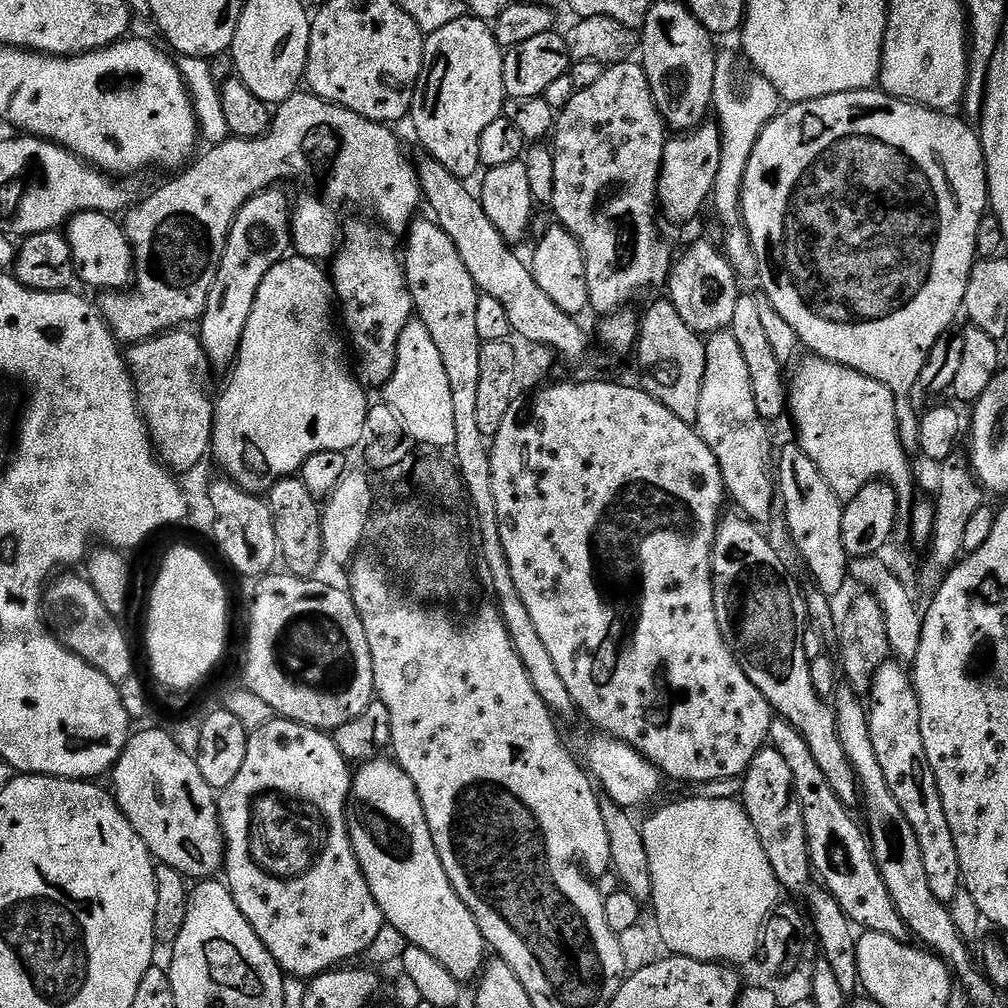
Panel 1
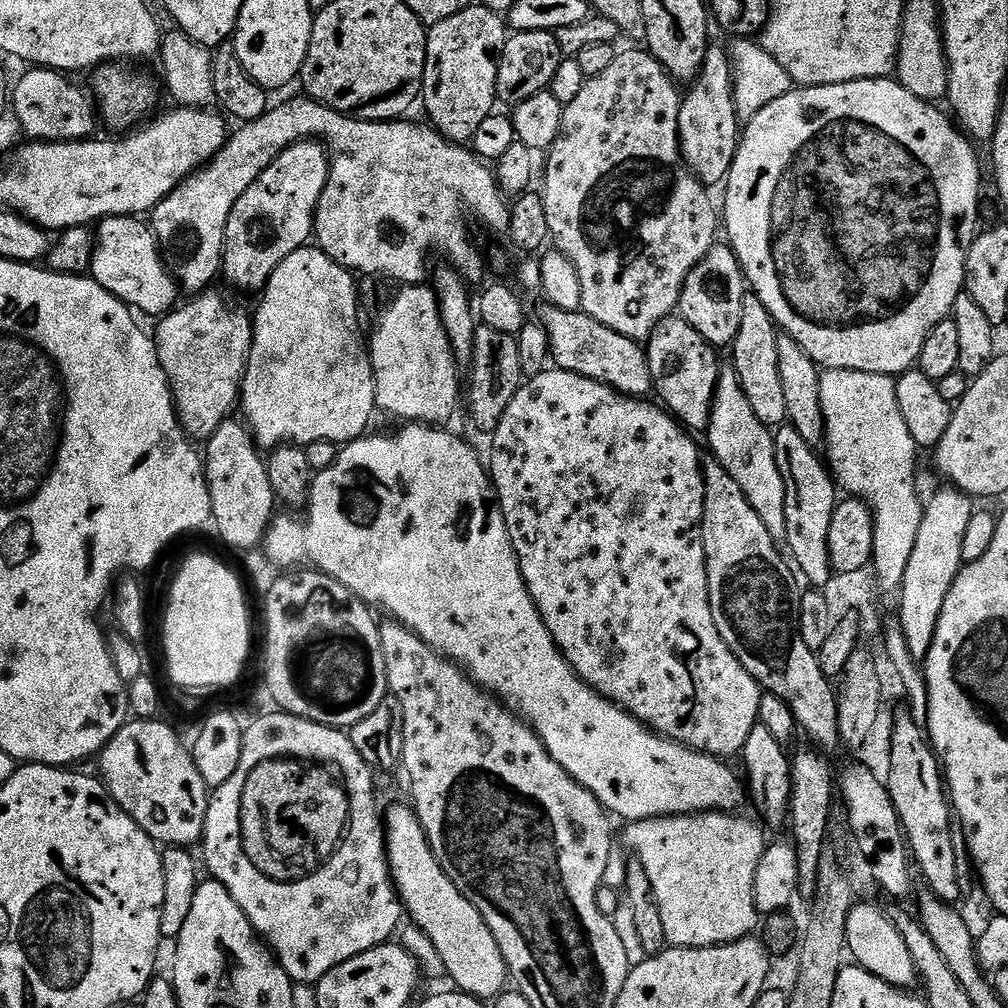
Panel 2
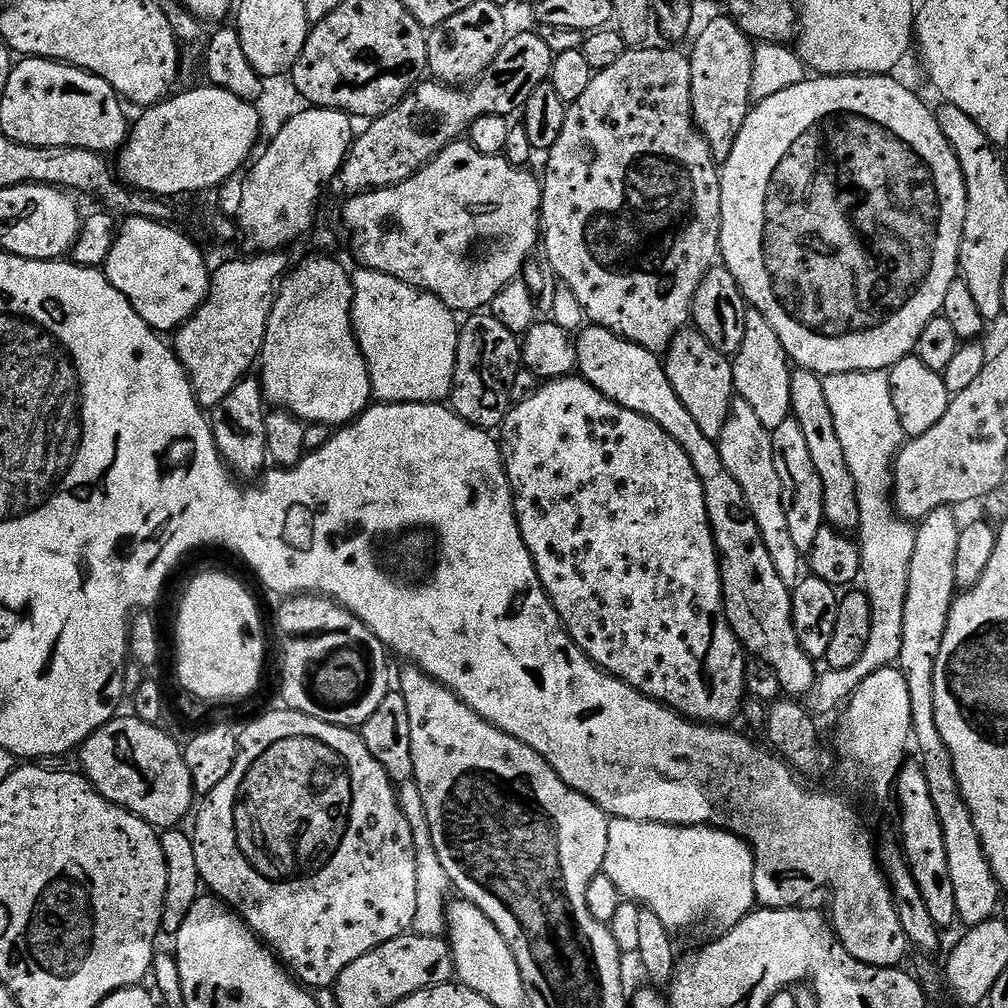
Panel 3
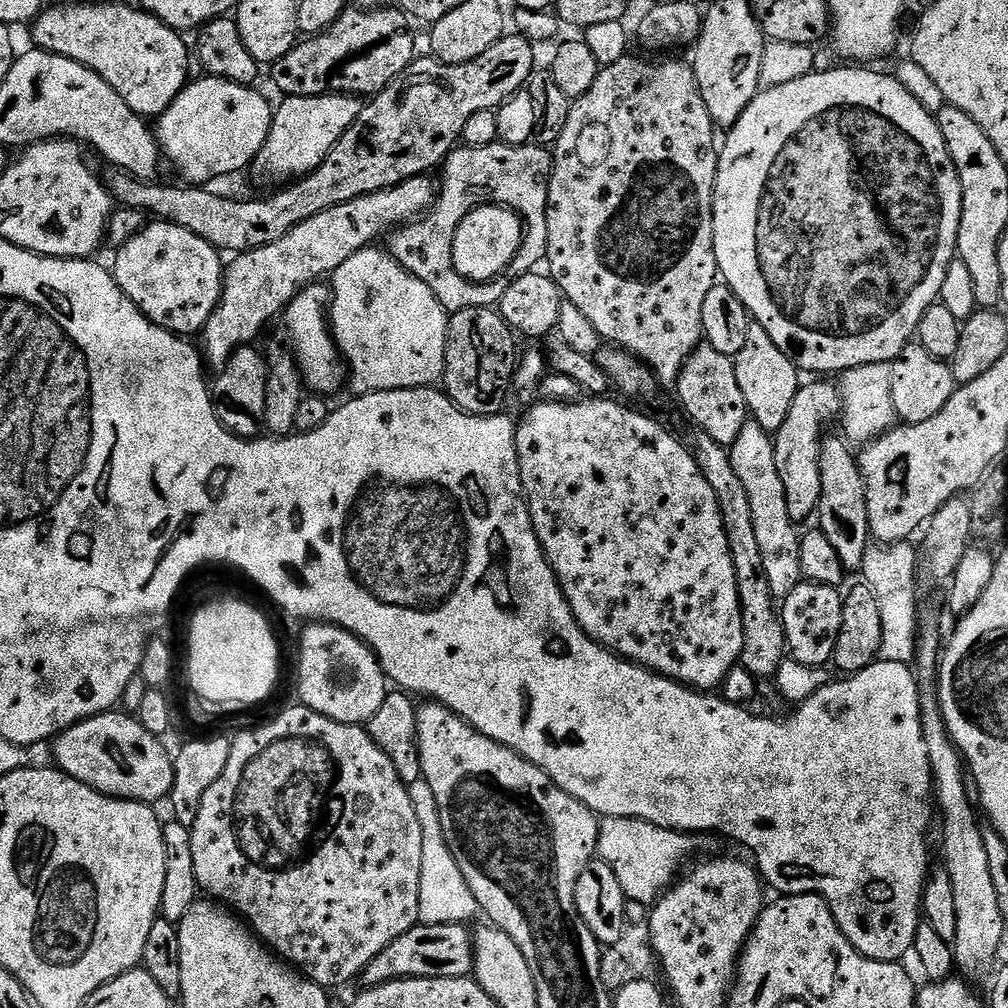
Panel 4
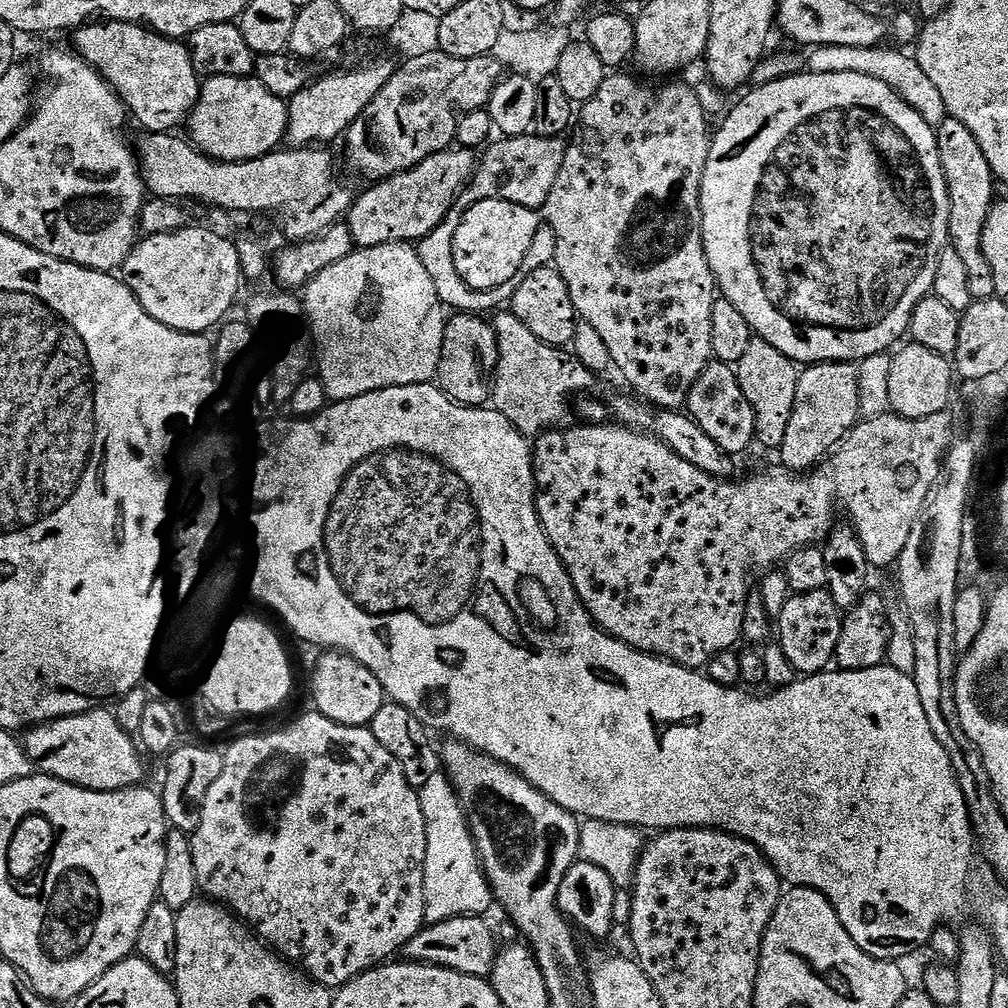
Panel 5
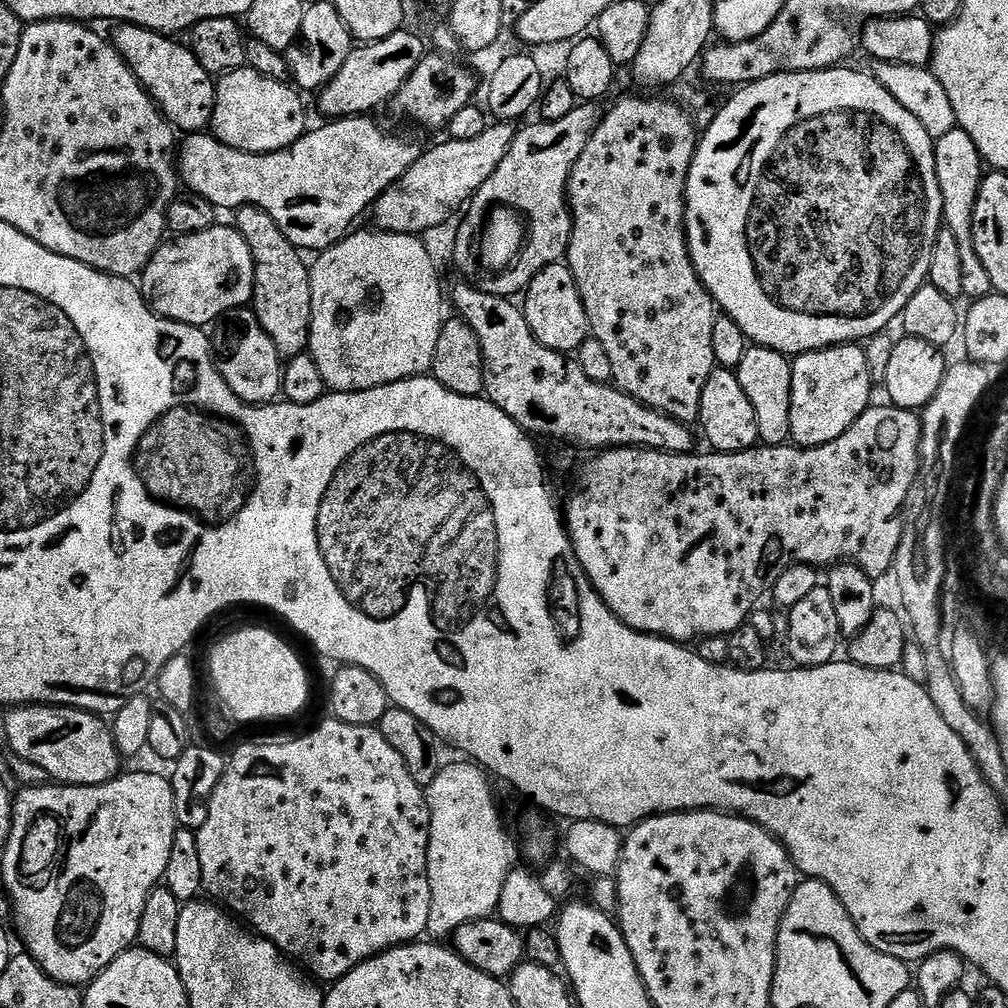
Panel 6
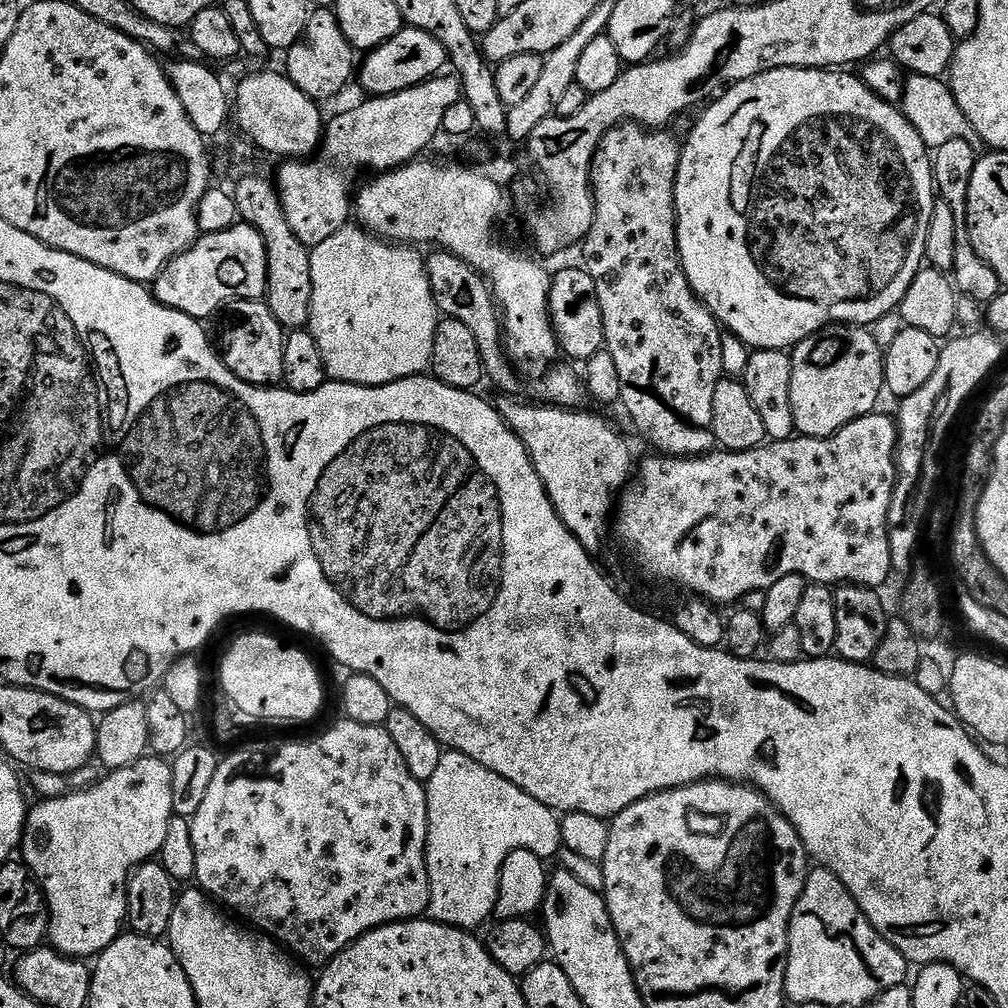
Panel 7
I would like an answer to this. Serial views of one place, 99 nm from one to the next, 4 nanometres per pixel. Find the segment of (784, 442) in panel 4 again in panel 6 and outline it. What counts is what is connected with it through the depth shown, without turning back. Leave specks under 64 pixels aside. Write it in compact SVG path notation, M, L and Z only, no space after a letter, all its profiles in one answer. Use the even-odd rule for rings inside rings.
M859 343L835 344L829 348L819 348L813 352L803 352L792 360L792 397L790 398L791 443L801 448L817 448L834 438L842 438L850 426L873 403L872 371L864 348Z

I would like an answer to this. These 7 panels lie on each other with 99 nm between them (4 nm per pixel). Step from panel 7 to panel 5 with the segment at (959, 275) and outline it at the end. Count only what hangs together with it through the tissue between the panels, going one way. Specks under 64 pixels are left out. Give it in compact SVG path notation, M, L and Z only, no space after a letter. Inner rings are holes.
M951 118L941 122L936 128L936 141L946 186L950 194L950 226L948 227L950 246L958 250L962 262L966 265L966 275L970 277L970 294L973 300L991 300L996 296L996 287L994 286L994 274L990 270L990 262L986 260L986 254L982 248L982 240L986 218L998 196L996 193L998 181L990 170L990 162L986 162L986 154L982 154L982 146L978 146L978 138L974 138L974 134L970 134L970 130L966 130L966 126L962 126L962 122Z

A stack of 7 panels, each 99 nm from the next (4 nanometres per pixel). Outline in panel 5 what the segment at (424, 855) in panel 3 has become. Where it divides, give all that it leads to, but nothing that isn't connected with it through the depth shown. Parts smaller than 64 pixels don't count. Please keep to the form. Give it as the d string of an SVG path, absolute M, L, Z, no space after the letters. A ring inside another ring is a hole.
M441 771L434 774L434 778L430 778L430 782L426 782L426 786L418 791L422 814L426 818L425 921L437 924L455 916L479 916L487 913L487 908L494 904L492 887L488 884L488 876L480 862L469 813L452 785L452 777Z

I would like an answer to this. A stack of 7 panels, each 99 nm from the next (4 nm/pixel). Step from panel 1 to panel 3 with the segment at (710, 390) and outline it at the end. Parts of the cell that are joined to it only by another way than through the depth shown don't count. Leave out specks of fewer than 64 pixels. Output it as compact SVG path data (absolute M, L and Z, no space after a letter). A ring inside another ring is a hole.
M733 399L726 426L722 426L718 447L722 466L734 474L734 482L738 482L738 486L742 486L742 494L746 494L750 514L754 514L754 522L758 522L758 530L762 530L762 540L766 542L766 550L770 550L774 570L778 570L782 582L790 586L797 585L802 579L802 554L798 546L794 546L790 525L786 522L786 506L782 506L782 478L778 478L778 470L774 467L772 433L766 426L762 426L750 402Z

